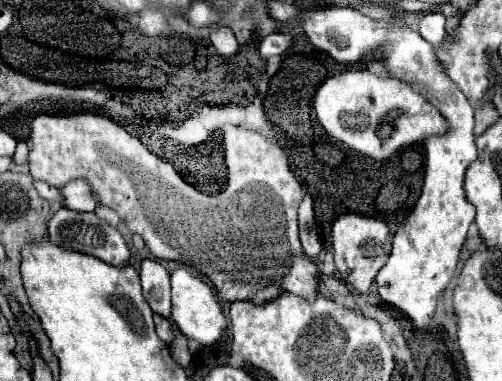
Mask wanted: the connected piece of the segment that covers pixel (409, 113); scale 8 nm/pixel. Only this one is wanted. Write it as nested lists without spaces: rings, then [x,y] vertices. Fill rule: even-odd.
[[[345,70],[327,78],[313,98],[313,108],[329,136],[373,160],[385,160],[403,146],[423,142],[429,136],[441,136],[449,130],[447,120],[421,92],[415,92],[399,78],[379,78],[369,70]],[[391,112],[401,114],[393,124],[391,138],[381,140],[377,136],[377,126]]]

